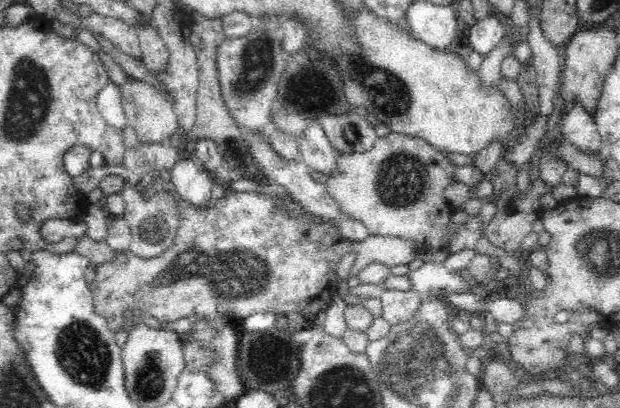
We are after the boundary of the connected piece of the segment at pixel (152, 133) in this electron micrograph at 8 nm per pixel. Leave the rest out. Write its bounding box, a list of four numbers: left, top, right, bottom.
[120,80,179,143]

